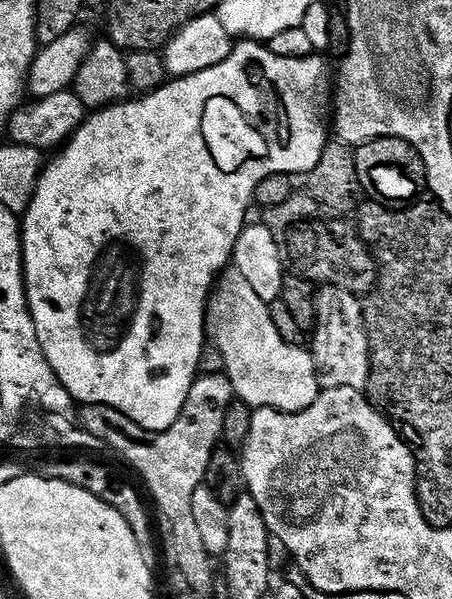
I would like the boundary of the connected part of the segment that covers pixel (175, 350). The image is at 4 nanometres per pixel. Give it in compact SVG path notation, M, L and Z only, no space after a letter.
M240 41L233 46L232 56L226 61L219 63L217 66L196 73L194 75L186 75L183 77L173 78L165 85L153 89L143 97L132 97L125 102L121 102L116 106L107 107L104 110L97 110L95 113L89 114L87 119L81 125L75 135L69 139L57 154L57 159L45 166L39 183L36 186L32 203L28 211L22 216L22 238L24 240L24 288L28 290L28 308L32 314L34 325L38 329L38 341L42 345L42 349L46 353L46 361L50 361L50 369L54 369L54 373L58 377L58 381L72 396L73 400L80 405L91 405L93 407L109 407L118 413L122 413L126 417L130 417L130 421L134 421L142 429L147 431L168 431L178 421L178 417L182 413L186 401L190 397L190 389L198 378L198 372L201 370L200 358L204 355L204 347L206 348L206 332L204 322L208 316L208 297L212 294L217 282L218 276L233 262L236 254L236 242L242 232L244 232L248 219L248 206L257 198L260 187L269 181L275 180L275 175L304 175L307 176L313 172L319 164L320 158L326 146L324 139L324 127L320 124L320 119L329 118L330 112L334 107L334 75L328 72L328 63L324 57L311 57L305 59L284 59L281 56L275 56L271 52L268 45L260 41Z

